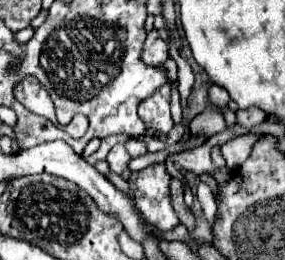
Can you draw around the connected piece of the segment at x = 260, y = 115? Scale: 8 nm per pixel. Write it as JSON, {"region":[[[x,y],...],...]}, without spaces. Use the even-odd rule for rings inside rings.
{"region":[[[251,106],[247,110],[237,110],[237,124],[245,126],[245,128],[251,128],[259,122],[263,122],[267,118],[267,114],[263,110],[259,110],[257,106]]]}

